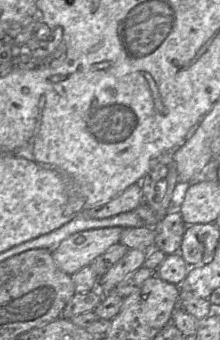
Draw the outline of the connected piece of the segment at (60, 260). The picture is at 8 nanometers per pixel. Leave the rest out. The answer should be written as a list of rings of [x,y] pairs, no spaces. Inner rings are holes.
[[[105,227],[80,231],[64,239],[52,250],[56,266],[72,275],[103,254],[109,247],[120,243],[122,227]]]

